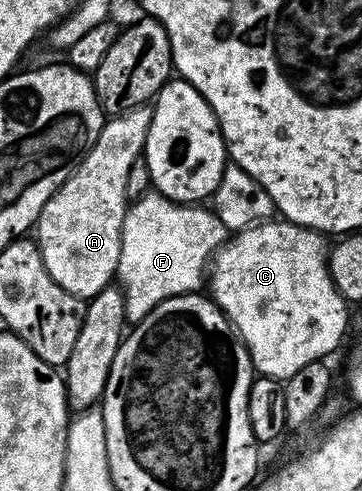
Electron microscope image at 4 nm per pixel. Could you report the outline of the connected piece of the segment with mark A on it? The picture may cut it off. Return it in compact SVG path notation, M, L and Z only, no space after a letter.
M150 105L138 106L124 114L116 114L108 117L103 123L97 140L92 144L87 155L79 161L79 166L57 188L57 192L45 204L45 208L39 213L37 223L37 241L41 260L61 284L61 288L68 290L84 300L90 300L100 294L106 286L112 285L118 268L118 257L121 256L122 224L128 210L129 198L127 198L127 181L131 178L131 169L135 161L140 161L143 154L143 145L147 143L149 136L149 124L153 120L153 109Z

